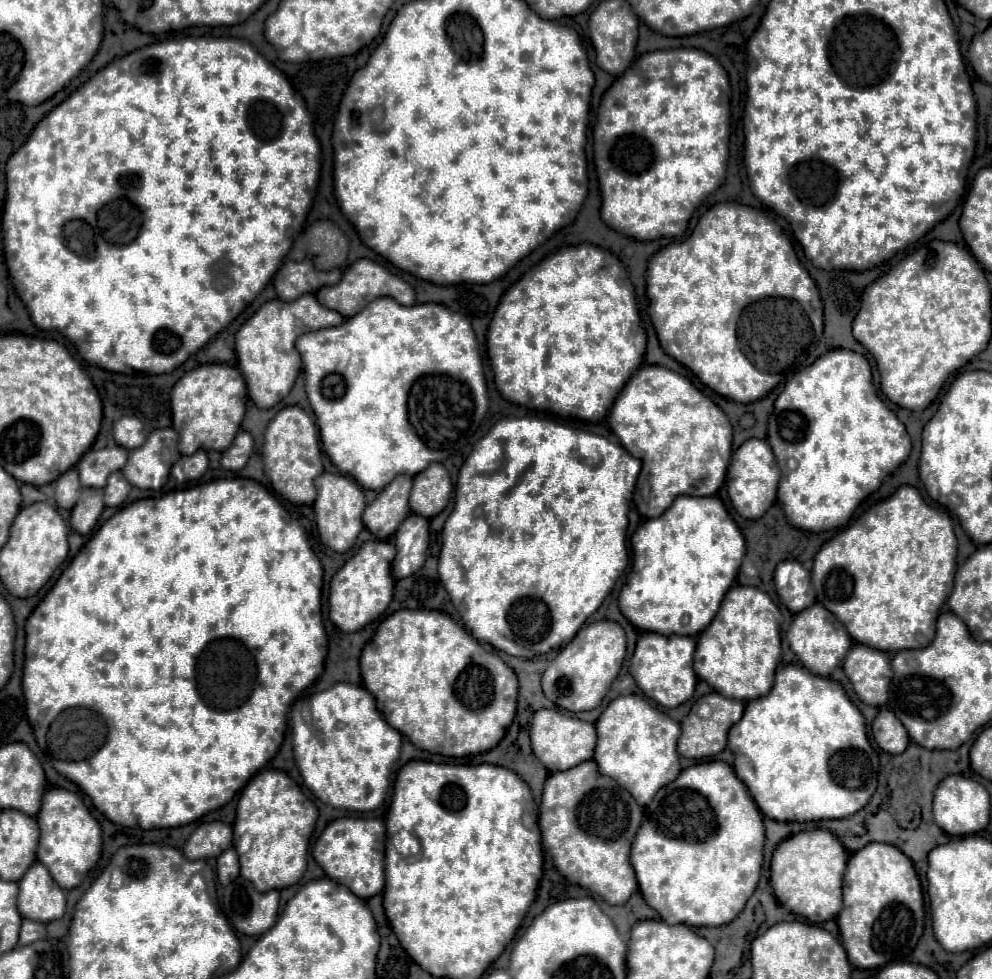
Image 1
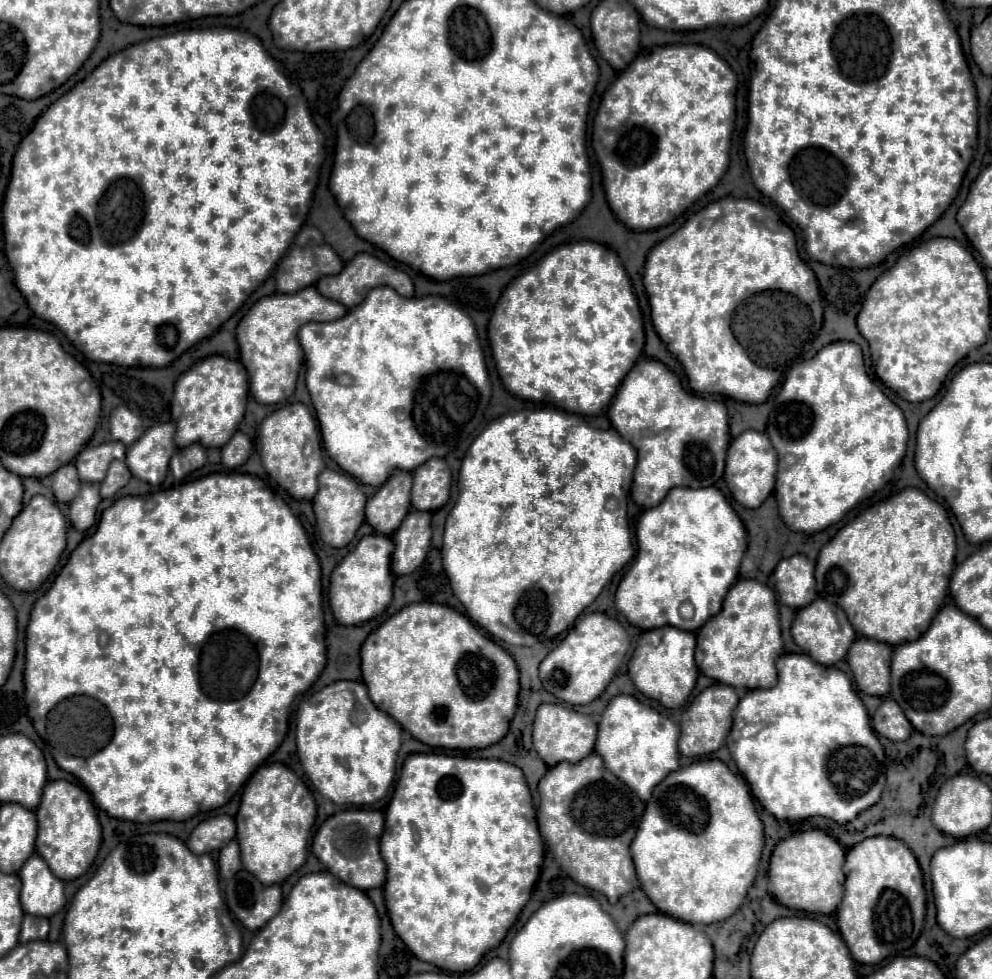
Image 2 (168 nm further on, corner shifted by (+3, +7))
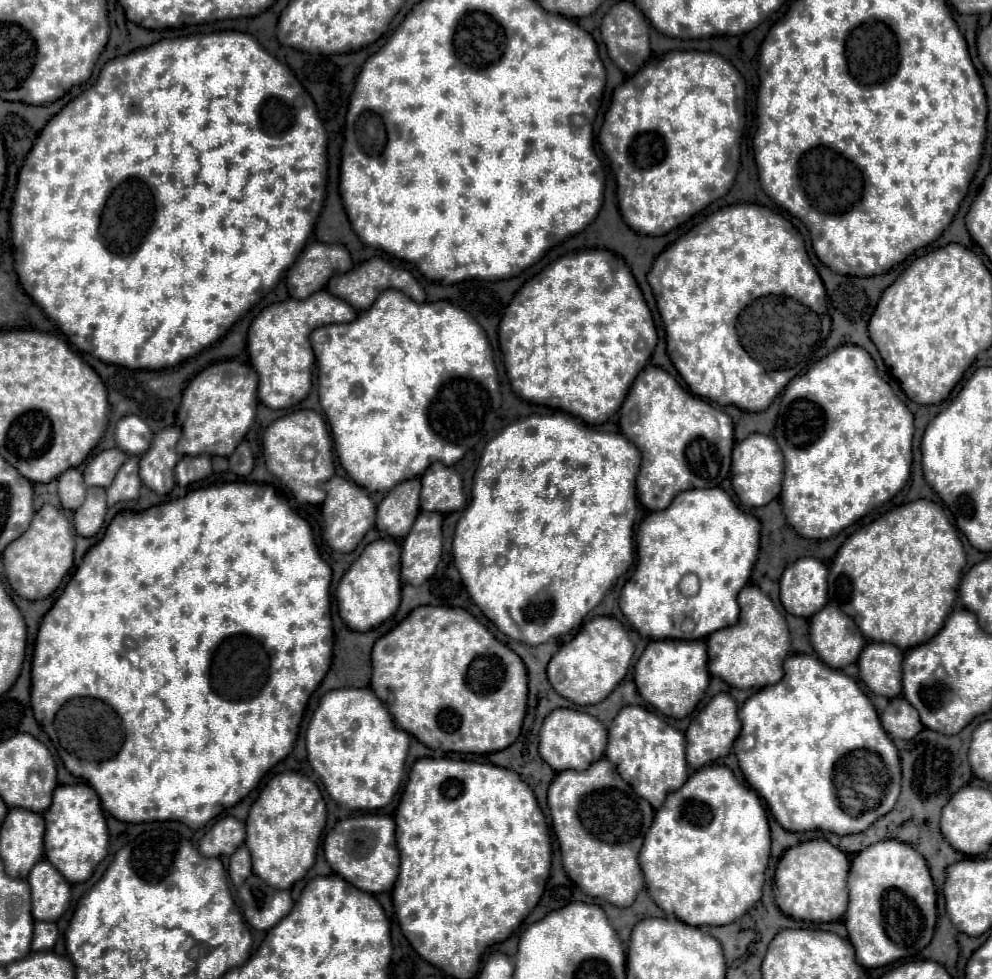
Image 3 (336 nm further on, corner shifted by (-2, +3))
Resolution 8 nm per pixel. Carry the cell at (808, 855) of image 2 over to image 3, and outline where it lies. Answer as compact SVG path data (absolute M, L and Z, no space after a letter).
M814 839L790 847L775 866L773 893L780 911L800 921L830 923L842 919L848 907L848 869L848 855L828 841Z

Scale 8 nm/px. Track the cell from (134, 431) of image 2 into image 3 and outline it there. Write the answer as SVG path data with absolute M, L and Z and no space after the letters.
M126 415L116 423L114 439L126 455L142 455L152 441L152 431L138 415Z

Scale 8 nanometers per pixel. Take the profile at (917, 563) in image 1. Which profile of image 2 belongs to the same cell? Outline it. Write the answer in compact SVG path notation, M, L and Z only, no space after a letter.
M909 487L861 513L821 549L815 567L817 591L819 597L839 605L847 613L859 635L889 645L915 641L929 629L947 595L949 577L955 567L955 551L955 533L945 507L929 499L923 491Z

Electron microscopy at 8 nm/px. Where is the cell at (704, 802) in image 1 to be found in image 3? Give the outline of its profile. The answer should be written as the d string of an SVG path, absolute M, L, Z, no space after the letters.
M706 765L694 771L688 781L668 793L640 849L640 867L645 886L654 903L676 915L680 921L702 925L728 925L740 919L762 897L764 871L770 859L770 829L760 797L742 785L726 765Z

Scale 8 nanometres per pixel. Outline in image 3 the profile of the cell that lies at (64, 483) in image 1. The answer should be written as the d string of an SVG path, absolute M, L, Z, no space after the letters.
M68 469L58 477L58 497L64 509L76 511L86 497L86 483L78 469Z

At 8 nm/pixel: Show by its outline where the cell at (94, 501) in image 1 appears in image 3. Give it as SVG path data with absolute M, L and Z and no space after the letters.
M88 489L84 505L74 513L76 533L82 537L92 537L100 531L106 515L106 493L104 489Z

